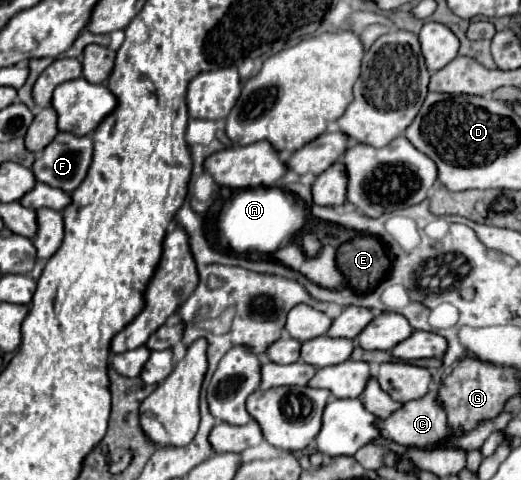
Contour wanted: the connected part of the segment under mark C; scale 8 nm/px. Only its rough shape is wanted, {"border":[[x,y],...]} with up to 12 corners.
{"border":[[436,392],[376,422],[386,440],[432,450],[452,438]]}

